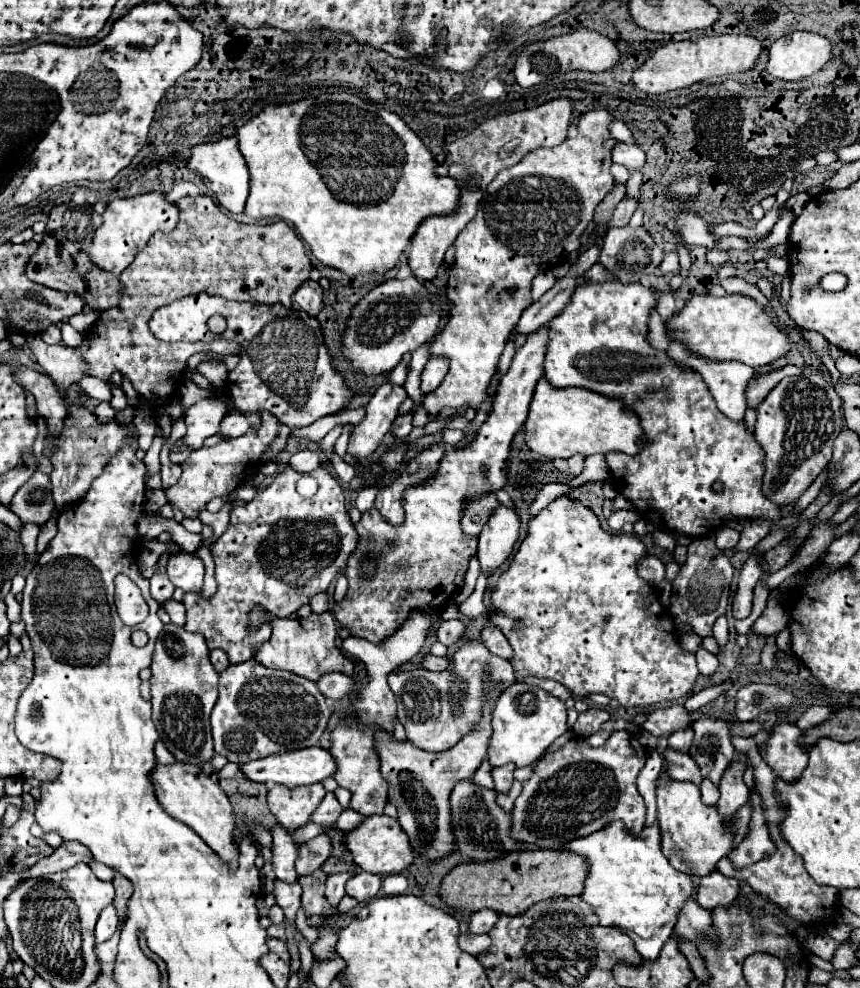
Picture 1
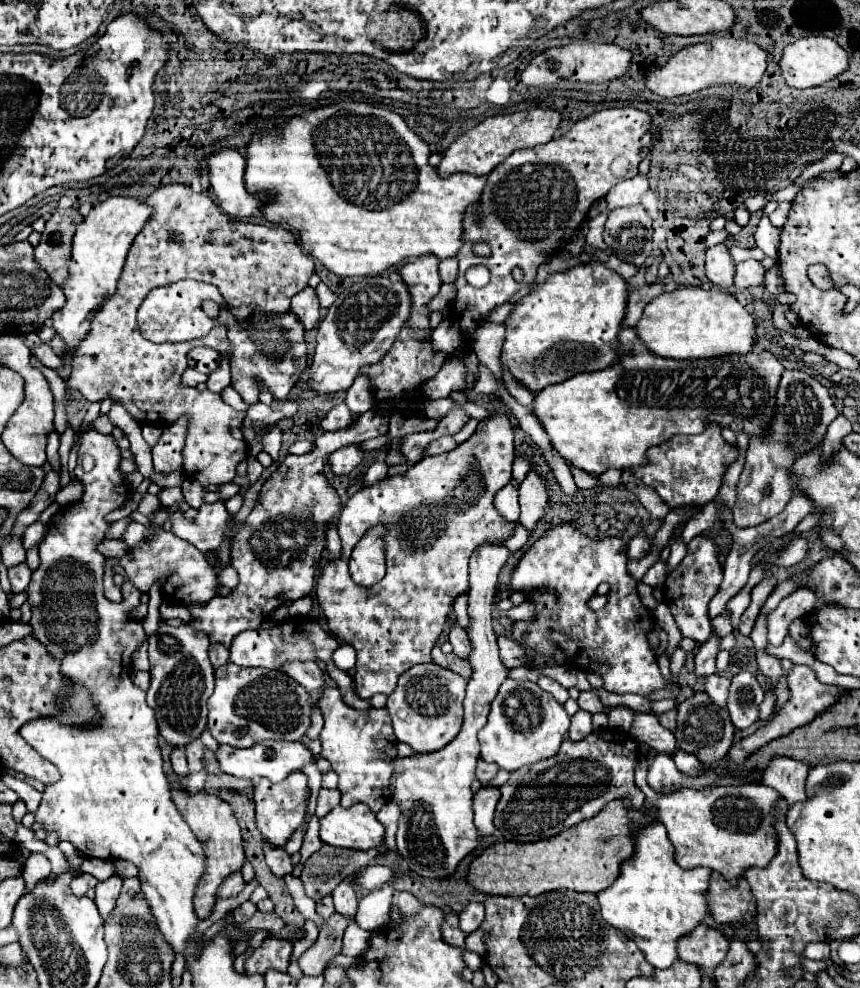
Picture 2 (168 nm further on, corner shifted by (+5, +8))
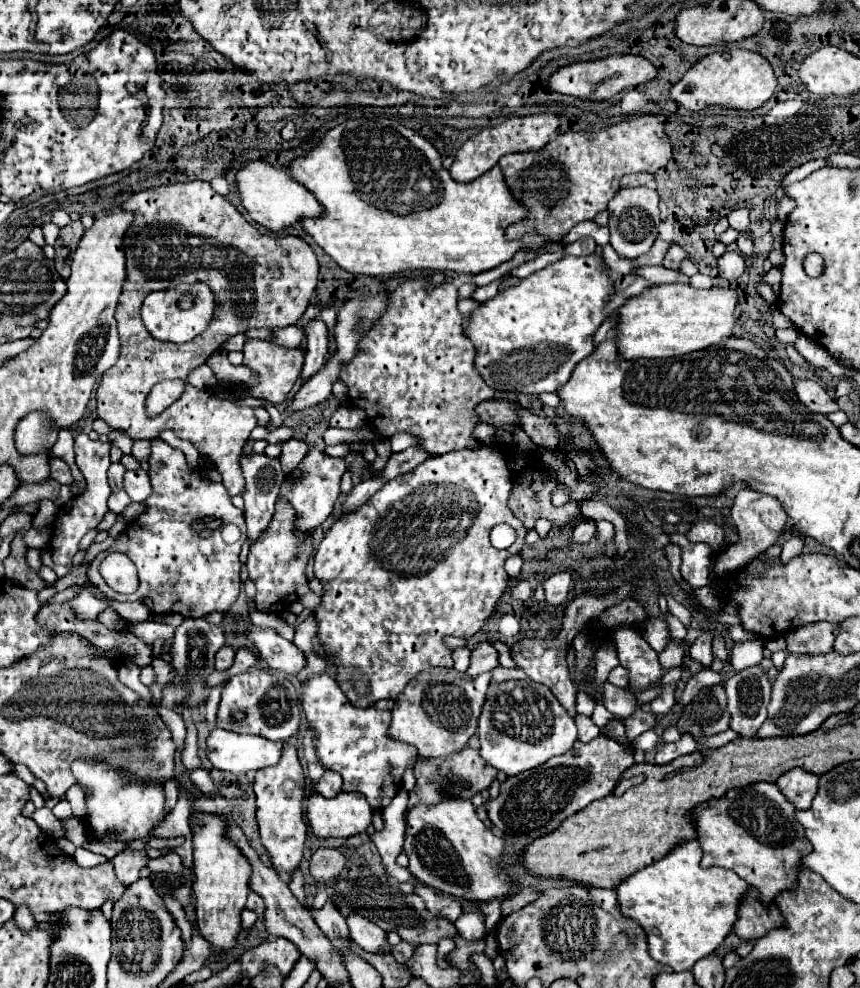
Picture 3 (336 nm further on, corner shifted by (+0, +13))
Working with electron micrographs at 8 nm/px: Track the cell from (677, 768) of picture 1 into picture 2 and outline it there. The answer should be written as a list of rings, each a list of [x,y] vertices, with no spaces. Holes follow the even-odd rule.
[[[634,711],[634,723],[630,729],[630,735],[640,741],[646,743],[650,749],[658,751],[658,753],[668,753],[672,755],[676,749],[676,741],[674,735],[664,729],[658,723],[658,717],[652,713],[642,713],[642,711]]]

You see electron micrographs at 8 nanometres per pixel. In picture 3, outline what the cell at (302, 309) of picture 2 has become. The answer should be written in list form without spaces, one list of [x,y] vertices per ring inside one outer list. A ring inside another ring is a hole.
[[[313,318],[303,326],[303,332],[307,336],[307,352],[305,352],[305,364],[303,364],[303,378],[307,380],[313,376],[325,362],[327,348],[329,348],[329,332],[321,318]]]

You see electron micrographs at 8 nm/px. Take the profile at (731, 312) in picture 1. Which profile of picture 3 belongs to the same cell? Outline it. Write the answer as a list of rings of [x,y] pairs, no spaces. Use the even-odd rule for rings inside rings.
[[[691,284],[651,286],[641,296],[629,298],[629,302],[619,308],[619,326],[615,330],[615,336],[619,336],[619,352],[623,358],[669,358],[715,346],[733,336],[733,328],[739,324],[735,308],[737,292],[731,288],[699,290]]]

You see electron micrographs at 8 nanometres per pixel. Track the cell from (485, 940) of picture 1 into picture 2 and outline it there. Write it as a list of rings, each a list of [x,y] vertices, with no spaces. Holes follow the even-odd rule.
[[[446,915],[446,917],[444,917],[444,923],[442,923],[442,939],[444,939],[448,945],[464,947],[466,933],[462,933],[460,927],[458,927],[458,915]]]

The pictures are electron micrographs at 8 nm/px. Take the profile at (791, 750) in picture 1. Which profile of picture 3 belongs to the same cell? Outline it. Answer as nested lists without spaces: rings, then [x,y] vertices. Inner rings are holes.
[[[793,768],[791,772],[783,772],[783,776],[779,776],[777,786],[781,788],[781,792],[787,796],[789,802],[795,804],[795,808],[809,808],[815,792],[817,792],[817,776],[813,776],[807,770],[801,768]]]

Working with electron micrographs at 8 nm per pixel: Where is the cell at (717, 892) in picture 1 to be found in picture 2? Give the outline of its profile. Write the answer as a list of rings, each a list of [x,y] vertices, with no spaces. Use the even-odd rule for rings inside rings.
[[[712,873],[710,893],[710,911],[716,923],[750,923],[756,915],[756,899],[750,891],[746,879],[740,879],[738,885],[730,885],[720,873]]]

